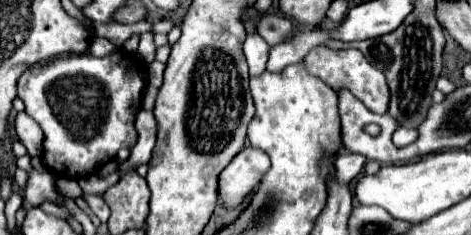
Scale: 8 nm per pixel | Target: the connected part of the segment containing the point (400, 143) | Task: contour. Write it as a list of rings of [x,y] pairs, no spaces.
[[[399,127],[395,133],[393,133],[393,143],[397,147],[405,147],[409,143],[413,143],[417,139],[417,131],[415,129],[407,129],[407,127]]]

